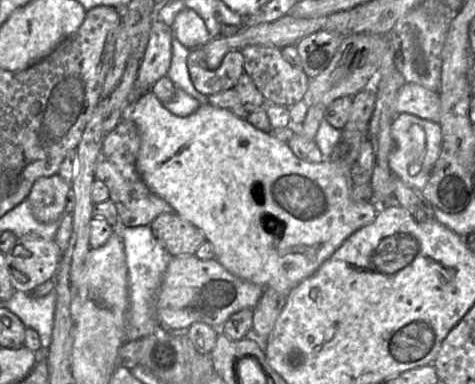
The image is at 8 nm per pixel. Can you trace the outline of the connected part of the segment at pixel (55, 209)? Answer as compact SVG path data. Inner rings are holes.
M58 173L38 178L27 197L36 220L41 223L60 220L71 188L71 183Z

